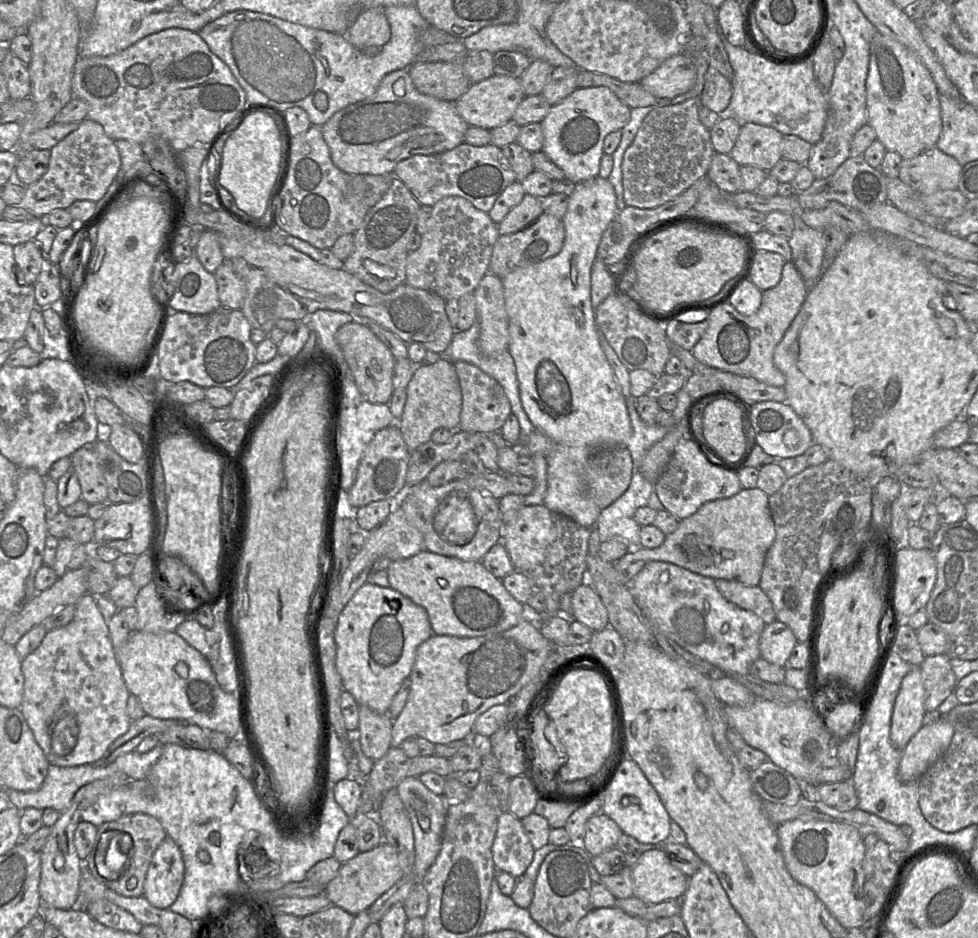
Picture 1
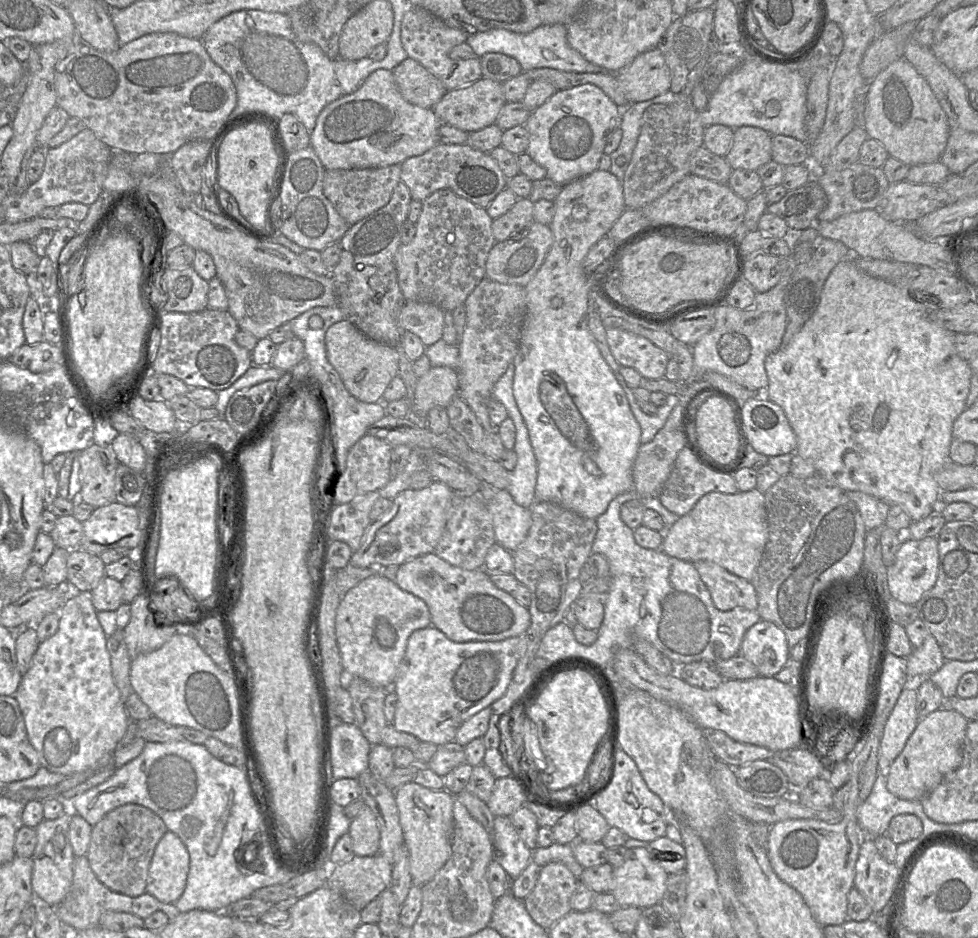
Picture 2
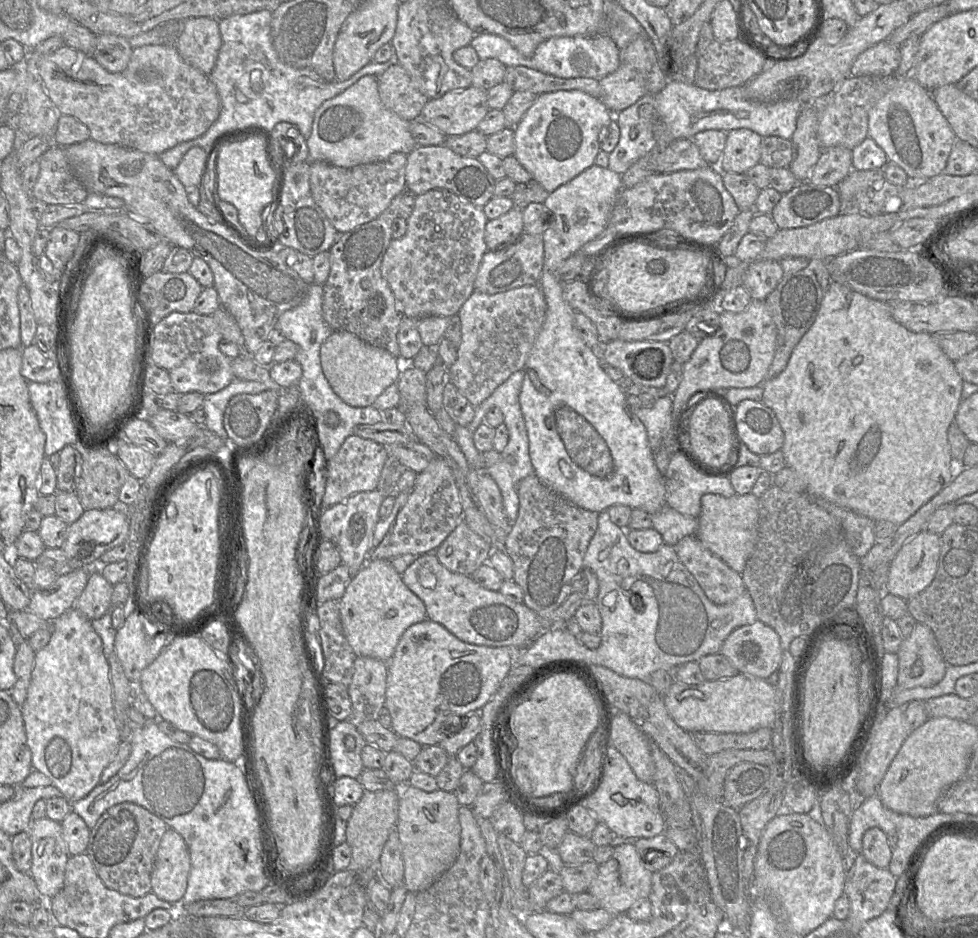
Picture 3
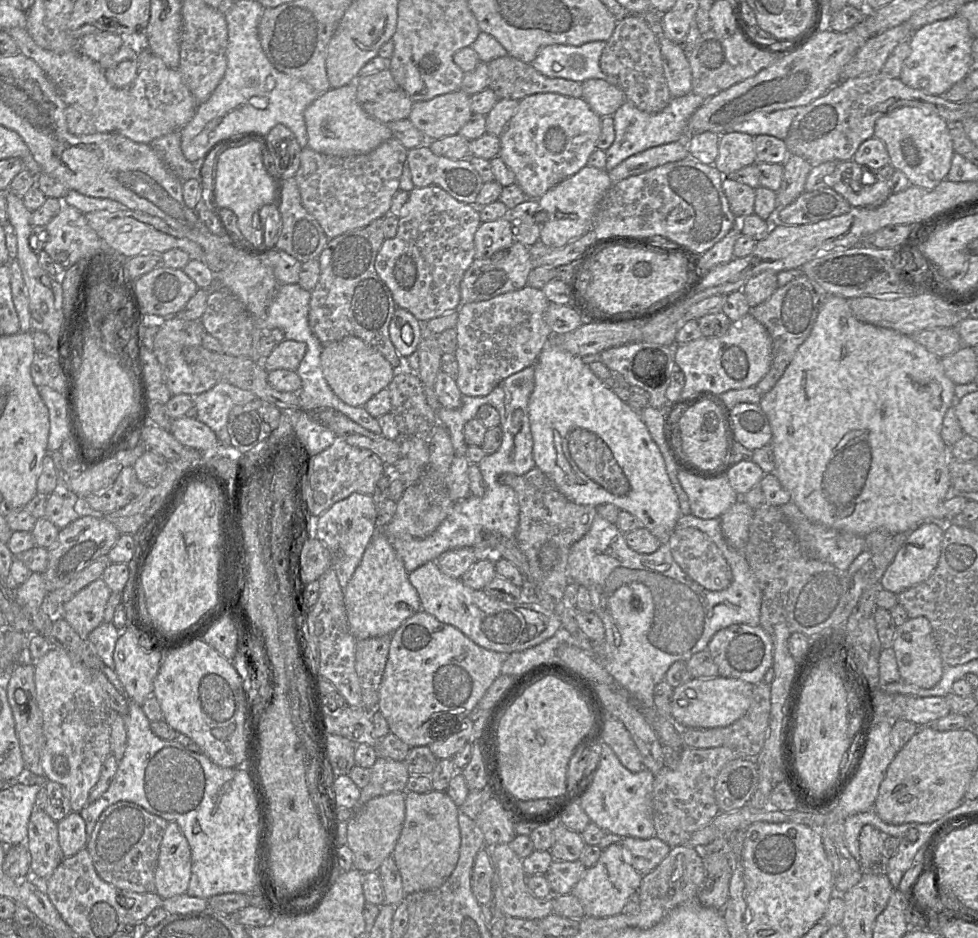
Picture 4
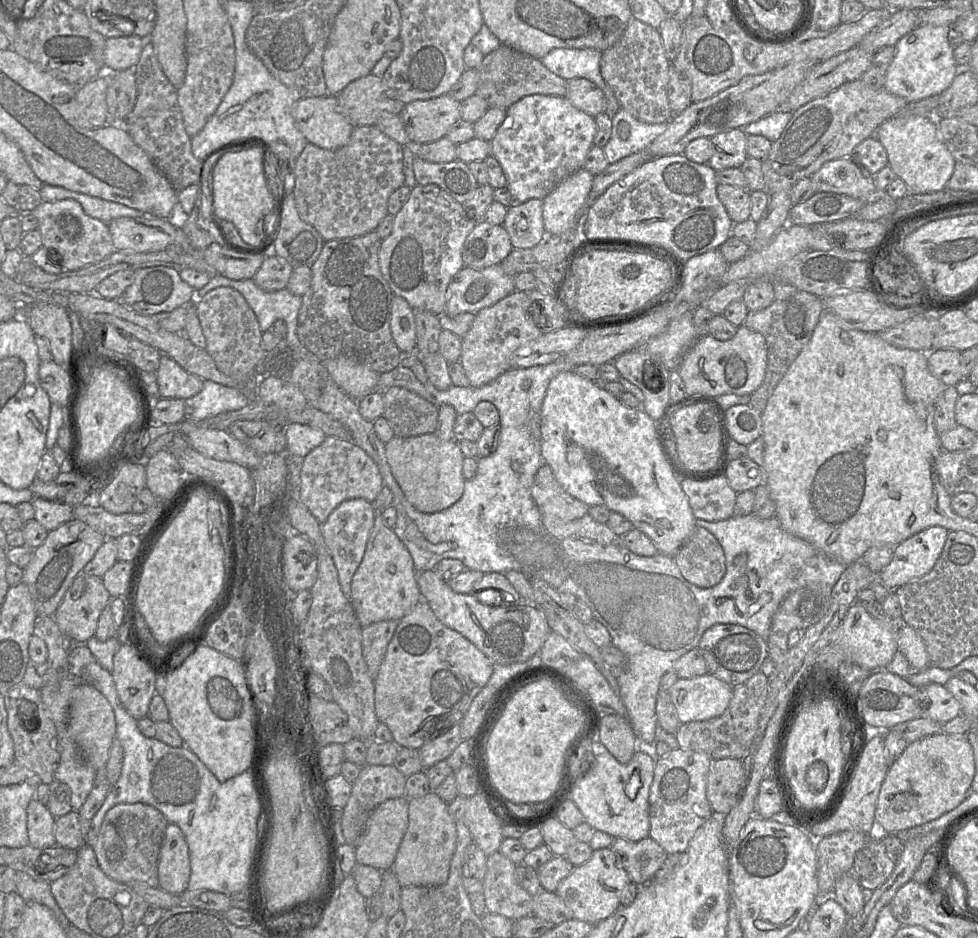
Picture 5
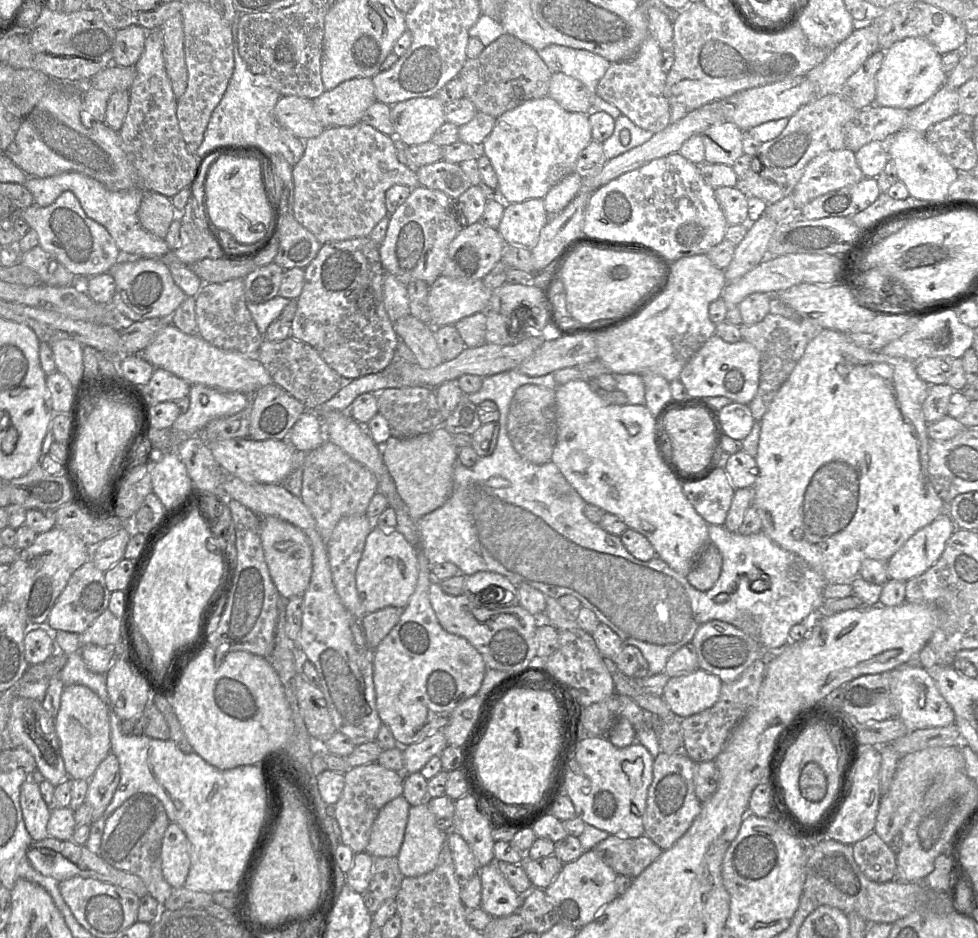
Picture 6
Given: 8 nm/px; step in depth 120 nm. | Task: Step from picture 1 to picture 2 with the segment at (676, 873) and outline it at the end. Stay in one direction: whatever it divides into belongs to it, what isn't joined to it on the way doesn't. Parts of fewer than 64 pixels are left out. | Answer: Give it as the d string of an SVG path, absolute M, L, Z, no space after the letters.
M635 847L631 849L630 857L621 866L613 869L610 893L621 907L643 909L660 904L666 890L668 876L669 874L650 857L646 848Z

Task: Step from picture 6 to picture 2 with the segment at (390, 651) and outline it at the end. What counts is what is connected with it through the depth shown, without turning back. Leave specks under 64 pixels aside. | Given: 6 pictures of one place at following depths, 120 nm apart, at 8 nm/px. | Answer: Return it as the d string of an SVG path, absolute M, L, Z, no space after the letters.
M434 626L415 630L408 638L398 675L391 687L397 695L392 725L421 742L435 745L453 742L462 723L505 694L525 651L524 636L456 643Z

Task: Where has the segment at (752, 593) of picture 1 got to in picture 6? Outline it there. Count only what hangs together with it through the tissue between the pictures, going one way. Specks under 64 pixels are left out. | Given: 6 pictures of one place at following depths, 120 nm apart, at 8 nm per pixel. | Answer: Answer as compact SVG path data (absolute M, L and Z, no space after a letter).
M709 543L698 556L686 579L700 591L711 589L722 570L722 556L717 547Z

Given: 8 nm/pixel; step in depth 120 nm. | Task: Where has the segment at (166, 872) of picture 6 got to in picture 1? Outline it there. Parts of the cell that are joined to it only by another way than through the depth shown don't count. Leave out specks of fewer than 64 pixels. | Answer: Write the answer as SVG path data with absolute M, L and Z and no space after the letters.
M166 837L155 850L144 881L143 896L159 909L169 908L184 881L184 861L179 846Z

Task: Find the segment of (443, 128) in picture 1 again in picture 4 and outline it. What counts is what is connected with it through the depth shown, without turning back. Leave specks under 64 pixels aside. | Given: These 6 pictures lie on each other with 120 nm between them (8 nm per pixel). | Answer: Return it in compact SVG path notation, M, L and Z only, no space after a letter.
M355 83L331 88L320 94L304 111L308 145L312 150L330 156L366 154L393 137L389 126L371 116L357 100Z

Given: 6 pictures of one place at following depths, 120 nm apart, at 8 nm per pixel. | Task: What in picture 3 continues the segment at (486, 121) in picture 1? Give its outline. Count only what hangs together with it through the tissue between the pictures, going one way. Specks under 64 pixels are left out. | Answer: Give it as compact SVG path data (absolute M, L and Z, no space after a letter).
M471 85L429 99L420 119L447 136L473 131L490 110L487 91Z

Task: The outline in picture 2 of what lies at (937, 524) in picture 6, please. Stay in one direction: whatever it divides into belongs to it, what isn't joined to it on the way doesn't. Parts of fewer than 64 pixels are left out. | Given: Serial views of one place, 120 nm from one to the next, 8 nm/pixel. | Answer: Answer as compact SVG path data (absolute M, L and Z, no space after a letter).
M937 537L908 539L904 541L895 560L887 569L887 583L890 595L905 604L915 605L936 583L939 570L939 549Z

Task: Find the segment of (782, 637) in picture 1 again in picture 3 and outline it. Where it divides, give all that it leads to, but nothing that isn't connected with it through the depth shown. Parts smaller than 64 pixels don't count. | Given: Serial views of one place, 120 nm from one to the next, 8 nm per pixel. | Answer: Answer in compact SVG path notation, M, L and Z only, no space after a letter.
M758 619L753 624L734 629L722 644L719 653L727 657L739 673L762 679L767 679L777 671L782 660L779 635L773 628Z

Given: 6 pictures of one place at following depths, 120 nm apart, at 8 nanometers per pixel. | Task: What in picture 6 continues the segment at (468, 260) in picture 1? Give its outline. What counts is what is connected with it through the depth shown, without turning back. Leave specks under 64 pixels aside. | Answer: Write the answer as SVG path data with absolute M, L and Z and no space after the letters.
M413 188L405 202L390 215L386 236L379 245L384 271L404 285L422 280L431 286L442 273L450 243L462 229L452 213L453 206L454 201L440 190Z

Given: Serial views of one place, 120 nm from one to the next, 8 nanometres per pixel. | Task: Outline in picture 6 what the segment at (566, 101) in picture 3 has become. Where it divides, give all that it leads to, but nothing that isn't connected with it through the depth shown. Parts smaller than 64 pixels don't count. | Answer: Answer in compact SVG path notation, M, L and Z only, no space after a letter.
M549 96L524 102L503 113L480 147L498 179L498 187L510 203L543 199L565 176L575 172L580 152L591 142L588 114L563 109Z

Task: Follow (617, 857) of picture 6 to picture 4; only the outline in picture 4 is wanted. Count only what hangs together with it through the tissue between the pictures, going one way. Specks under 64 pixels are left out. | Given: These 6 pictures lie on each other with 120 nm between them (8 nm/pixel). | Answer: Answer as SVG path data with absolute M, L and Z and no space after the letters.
M625 837L621 841L628 862L642 876L654 870L669 854L671 847L658 837Z

